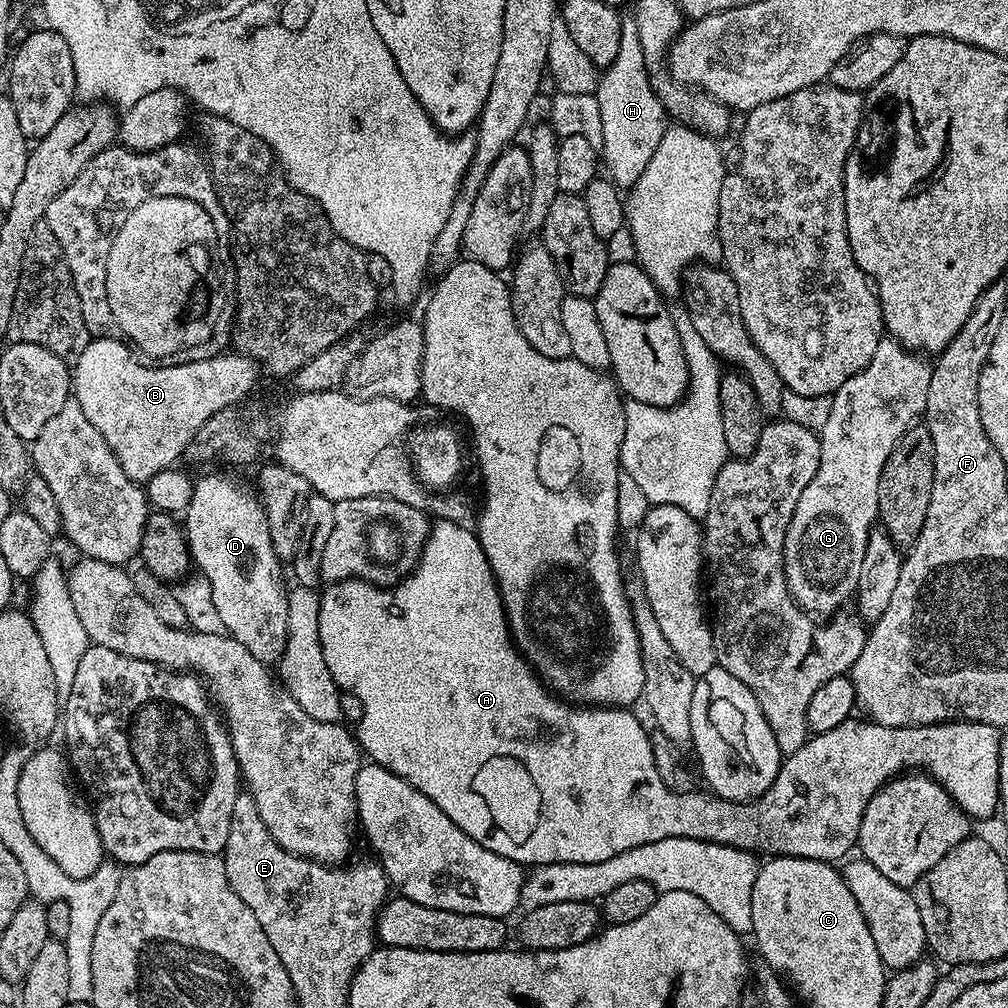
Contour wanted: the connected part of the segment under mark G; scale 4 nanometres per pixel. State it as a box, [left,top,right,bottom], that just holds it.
[784,340,932,618]

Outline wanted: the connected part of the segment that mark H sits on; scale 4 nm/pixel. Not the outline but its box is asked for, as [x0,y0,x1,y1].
[594,15,668,189]

